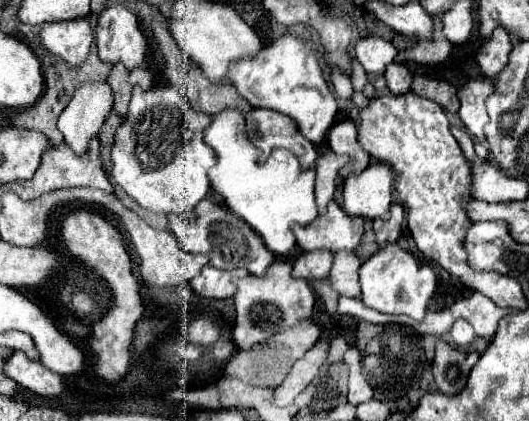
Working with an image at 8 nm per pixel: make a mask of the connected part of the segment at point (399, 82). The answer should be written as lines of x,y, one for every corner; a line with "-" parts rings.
392,62
390,68
386,68
384,78
386,78
388,90
390,90
392,94
406,94
406,92
410,92
412,74
410,74
410,70
408,70
404,64

